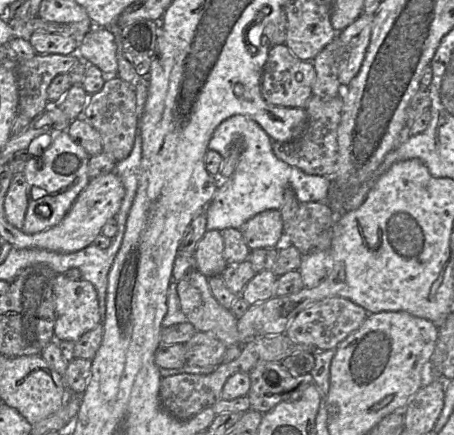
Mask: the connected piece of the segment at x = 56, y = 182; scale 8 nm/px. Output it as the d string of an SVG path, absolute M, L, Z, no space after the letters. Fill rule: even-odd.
M64 131L57 134L51 144L43 150L41 155L29 158L26 161L23 174L27 182L28 207L25 214L24 224L21 231L27 234L36 234L59 224L67 214L80 192L88 185L89 154L77 144L70 135ZM31 187L44 189L47 194L34 200ZM46 204L51 209L49 216L41 216L37 206Z

